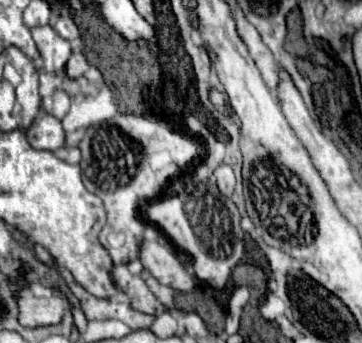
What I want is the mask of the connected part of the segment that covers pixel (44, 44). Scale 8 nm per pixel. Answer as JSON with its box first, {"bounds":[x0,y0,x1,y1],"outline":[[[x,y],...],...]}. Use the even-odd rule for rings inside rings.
{"bounds":[32,26,72,72],"outline":[[[36,26],[32,28],[32,38],[40,50],[40,56],[44,60],[42,70],[44,72],[62,72],[62,68],[66,66],[72,48],[70,42],[64,40],[62,36],[58,36],[52,26]]]}

